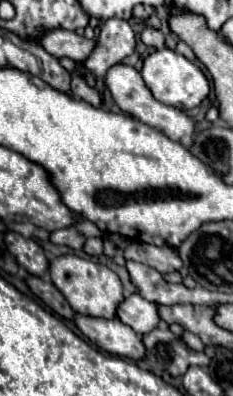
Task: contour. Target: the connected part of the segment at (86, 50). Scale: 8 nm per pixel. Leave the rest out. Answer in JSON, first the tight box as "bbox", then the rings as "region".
{"bbox":[39,30,97,62],"region":[[[51,30],[39,40],[39,44],[55,58],[71,58],[75,62],[85,62],[97,46],[97,40],[87,40],[71,30]]]}

